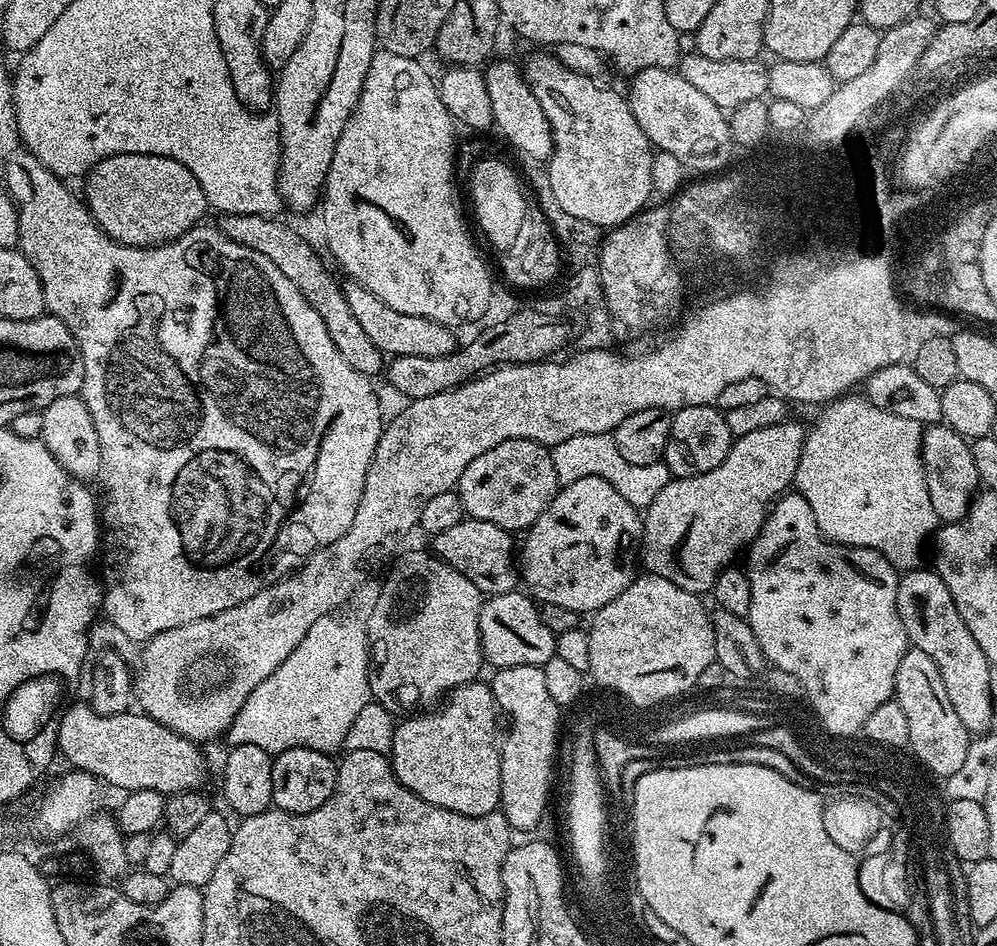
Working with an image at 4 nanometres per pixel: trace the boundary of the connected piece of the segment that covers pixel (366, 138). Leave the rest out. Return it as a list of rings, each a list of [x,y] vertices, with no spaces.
[[[377,51],[370,62],[370,70],[366,70],[366,82],[360,91],[356,108],[350,114],[346,126],[342,126],[342,138],[338,138],[338,146],[334,146],[334,158],[330,162],[328,177],[324,180],[322,208],[324,204],[324,232],[328,235],[328,248],[332,256],[349,272],[355,283],[361,284],[370,294],[374,294],[386,306],[398,310],[402,314],[414,314],[422,318],[430,318],[439,324],[457,326],[467,320],[476,320],[488,308],[492,300],[492,276],[488,273],[488,264],[480,257],[468,228],[464,225],[464,216],[460,213],[460,204],[456,201],[456,176],[452,173],[452,163],[456,160],[457,125],[452,116],[442,106],[442,98],[437,81],[420,65],[419,59]]]

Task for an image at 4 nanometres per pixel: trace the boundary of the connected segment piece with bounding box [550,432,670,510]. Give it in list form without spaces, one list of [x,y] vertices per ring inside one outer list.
[[[603,432],[602,434],[578,434],[574,438],[566,438],[566,442],[551,445],[554,474],[558,474],[561,486],[570,482],[578,482],[578,478],[602,478],[626,498],[638,510],[647,509],[654,498],[658,498],[658,490],[666,486],[670,473],[664,463],[650,466],[634,466],[634,462],[626,462],[622,454],[618,454],[615,435]]]

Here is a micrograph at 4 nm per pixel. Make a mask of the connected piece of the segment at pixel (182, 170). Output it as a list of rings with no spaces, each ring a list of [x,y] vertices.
[[[118,154],[98,162],[86,177],[83,195],[101,232],[131,248],[154,248],[191,232],[209,211],[198,178],[173,156]]]

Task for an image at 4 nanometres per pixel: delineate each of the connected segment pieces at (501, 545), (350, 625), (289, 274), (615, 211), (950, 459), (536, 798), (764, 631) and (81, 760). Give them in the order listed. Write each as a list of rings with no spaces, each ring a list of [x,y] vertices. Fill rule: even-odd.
[[[465,518],[458,522],[458,526],[450,526],[450,530],[442,530],[442,534],[431,537],[430,548],[440,559],[454,566],[454,570],[466,574],[481,594],[497,596],[518,588],[518,572],[512,569],[512,540],[513,533],[502,526],[494,526],[494,522]]]
[[[363,611],[352,612],[341,620],[336,616],[339,615],[318,618],[290,658],[266,682],[254,686],[228,728],[229,745],[259,746],[273,754],[291,748],[313,748],[332,754],[343,745],[354,718],[370,701],[368,618]]]
[[[224,214],[219,219],[220,235],[242,246],[250,246],[250,250],[258,250],[258,254],[270,258],[270,262],[274,262],[274,266],[278,266],[278,270],[282,270],[282,274],[286,274],[286,278],[290,278],[294,286],[298,286],[302,298],[306,298],[306,302],[310,302],[310,306],[318,310],[318,318],[322,318],[334,346],[338,346],[338,354],[346,358],[346,362],[350,362],[354,370],[369,378],[376,378],[379,372],[381,375],[386,364],[385,353],[380,352],[378,346],[370,342],[366,330],[358,326],[358,318],[354,318],[354,310],[350,310],[350,302],[346,302],[344,297],[341,281],[338,282],[332,277],[331,270],[320,261],[319,254],[304,241],[302,233],[295,232],[288,224],[283,224],[280,218],[265,218],[254,214]]]
[[[530,57],[528,65],[523,65],[522,75],[552,127],[552,155],[546,167],[550,174],[550,186],[554,186],[559,204],[569,214],[574,214],[574,218],[586,218],[586,222],[594,222],[605,230],[627,224],[647,205],[644,203],[648,195],[652,196],[654,192],[651,178],[654,145],[642,126],[638,126],[627,99],[612,88],[604,88],[608,86],[592,77],[570,70],[555,58]]]
[[[930,424],[923,429],[920,438],[920,457],[924,463],[926,490],[930,494],[930,506],[937,521],[955,524],[968,513],[978,489],[981,487],[978,470],[974,467],[971,443],[959,436],[947,424]]]
[[[523,664],[522,666],[506,666],[495,669],[491,673],[490,687],[492,697],[496,699],[497,709],[501,713],[508,712],[512,719],[512,729],[508,737],[503,737],[500,748],[500,802],[499,811],[504,813],[508,824],[517,833],[528,832],[540,824],[544,811],[548,808],[548,795],[552,792],[552,767],[558,764],[558,741],[560,733],[561,705],[550,698],[550,690],[546,690],[546,674],[539,664]]]
[[[795,490],[785,492],[768,509],[768,517],[747,549],[747,556],[750,610],[746,623],[751,639],[756,639],[772,668],[784,670],[798,680],[803,699],[812,703],[811,715],[829,737],[855,737],[866,718],[882,702],[893,699],[898,666],[910,647],[896,605],[897,569],[874,548],[851,548],[829,540],[816,525],[810,502]]]
[[[91,703],[76,704],[65,707],[58,726],[56,746],[61,757],[69,760],[73,769],[89,772],[99,778],[105,785],[113,784],[124,788],[125,793],[134,790],[158,790],[165,794],[191,792],[199,789],[204,780],[204,756],[199,752],[197,741],[187,740],[174,730],[163,728],[149,716],[129,710],[117,716],[100,716],[92,709]]]

